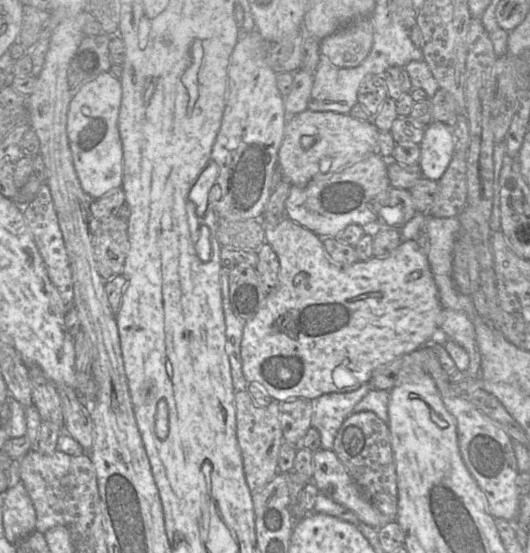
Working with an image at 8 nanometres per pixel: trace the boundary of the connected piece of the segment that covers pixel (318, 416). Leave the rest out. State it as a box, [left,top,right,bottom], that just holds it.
[311,383,371,449]

